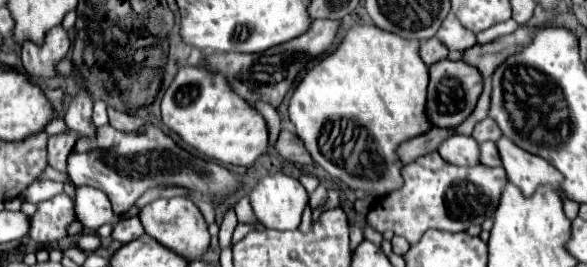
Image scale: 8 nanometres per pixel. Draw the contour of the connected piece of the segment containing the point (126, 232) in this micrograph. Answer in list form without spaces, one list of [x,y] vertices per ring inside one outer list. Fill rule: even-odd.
[[[128,217],[124,221],[118,221],[112,231],[112,237],[118,239],[120,243],[130,243],[142,235],[144,235],[144,229],[142,229],[142,223],[138,217]]]

